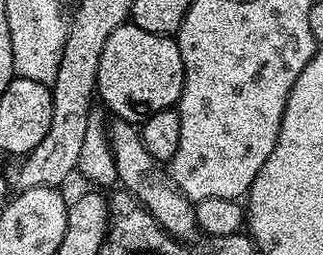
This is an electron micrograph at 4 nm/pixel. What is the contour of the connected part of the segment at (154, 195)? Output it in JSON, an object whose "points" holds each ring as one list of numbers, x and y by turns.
{"points":[[115,119,114,125,109,125,108,135,111,152,116,164,117,183,129,192,143,208,148,209,152,218,160,222,160,226,172,238,190,238,196,232,198,223,194,217,194,204,165,175,157,176,150,172,156,168,156,161,144,150,139,129,129,120]]}

